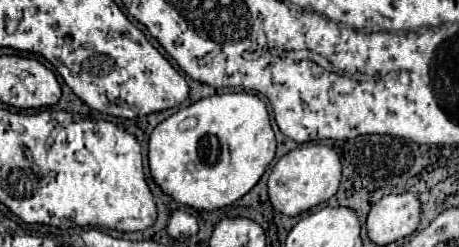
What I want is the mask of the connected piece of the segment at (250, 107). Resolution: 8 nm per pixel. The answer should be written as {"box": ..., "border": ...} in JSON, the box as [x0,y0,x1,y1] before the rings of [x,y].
{"box":[149,93,275,211],"border":[[[223,93],[205,97],[167,117],[149,137],[149,169],[153,181],[175,201],[193,209],[213,211],[235,203],[255,187],[273,157],[275,135],[269,123],[269,113],[265,103],[253,93]]]}

